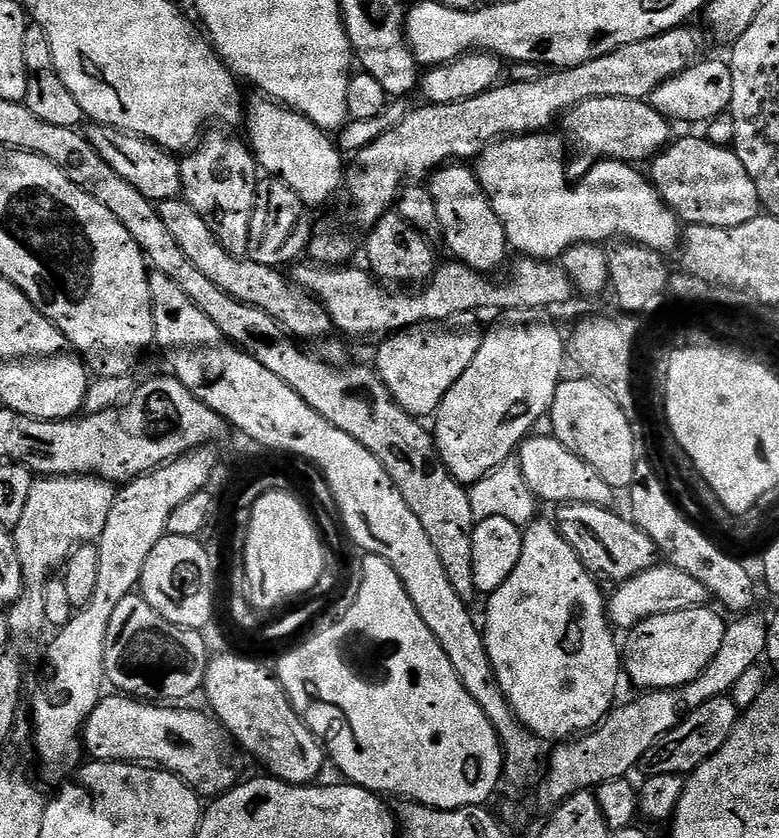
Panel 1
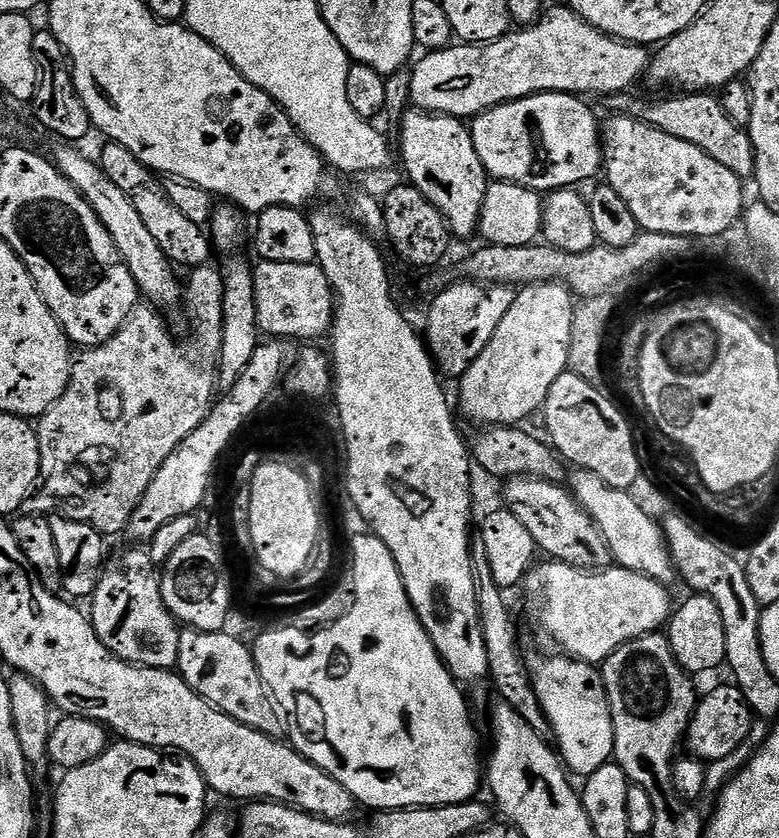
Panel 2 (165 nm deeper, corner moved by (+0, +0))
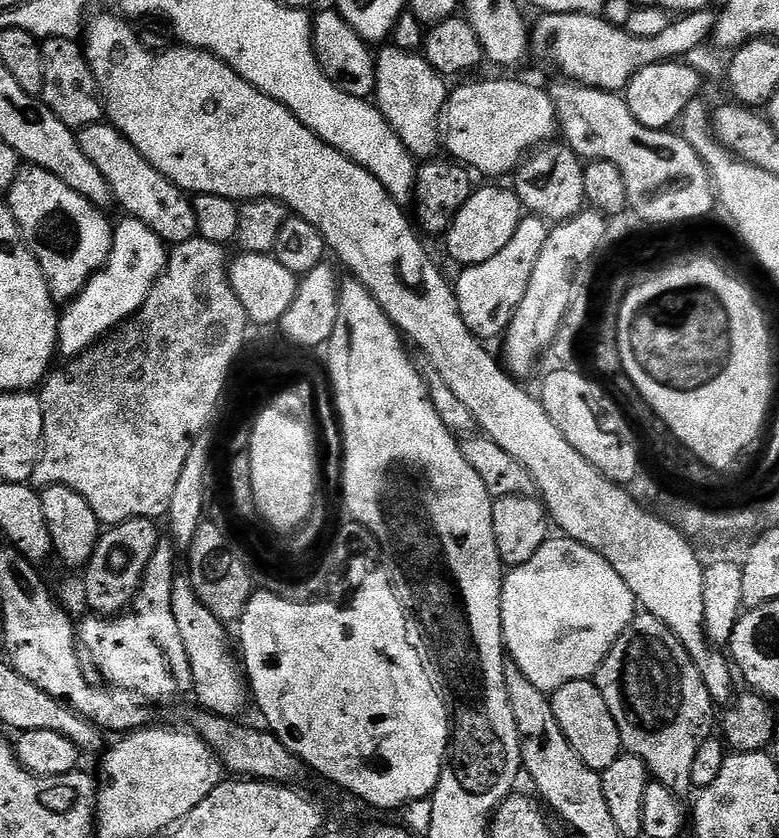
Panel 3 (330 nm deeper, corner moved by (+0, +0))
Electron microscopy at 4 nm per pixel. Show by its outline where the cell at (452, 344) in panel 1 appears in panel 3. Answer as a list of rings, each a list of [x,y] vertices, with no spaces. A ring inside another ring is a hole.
[[[525,215],[521,219],[518,230],[514,230],[514,238],[494,254],[494,258],[486,258],[481,264],[470,264],[464,272],[454,280],[454,291],[458,310],[462,314],[462,322],[481,342],[489,342],[503,337],[507,332],[512,315],[518,310],[522,298],[526,298],[526,290],[530,286],[530,274],[534,274],[534,265],[538,262],[538,254],[542,254],[542,245],[546,242],[550,228],[539,216]]]

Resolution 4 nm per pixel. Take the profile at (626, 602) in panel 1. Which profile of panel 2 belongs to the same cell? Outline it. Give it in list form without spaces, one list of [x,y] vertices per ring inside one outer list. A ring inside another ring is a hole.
[[[544,562],[544,564],[539,568],[539,566],[533,567],[529,571],[526,577],[526,585],[528,584],[528,592],[532,595],[532,604],[536,607],[536,620],[540,623],[540,628],[557,644],[559,651],[561,653],[567,654],[574,660],[584,660],[588,664],[594,664],[597,666],[603,665],[604,661],[607,660],[610,654],[614,654],[614,650],[618,650],[626,642],[630,642],[634,638],[638,638],[642,634],[650,634],[651,632],[661,631],[667,625],[673,611],[674,603],[668,597],[669,589],[663,584],[659,584],[654,578],[649,576],[643,576],[640,572],[635,572],[629,568],[621,568],[619,566],[613,566],[603,570],[588,570],[585,571],[583,568],[575,568],[569,564],[561,564],[559,562]]]

